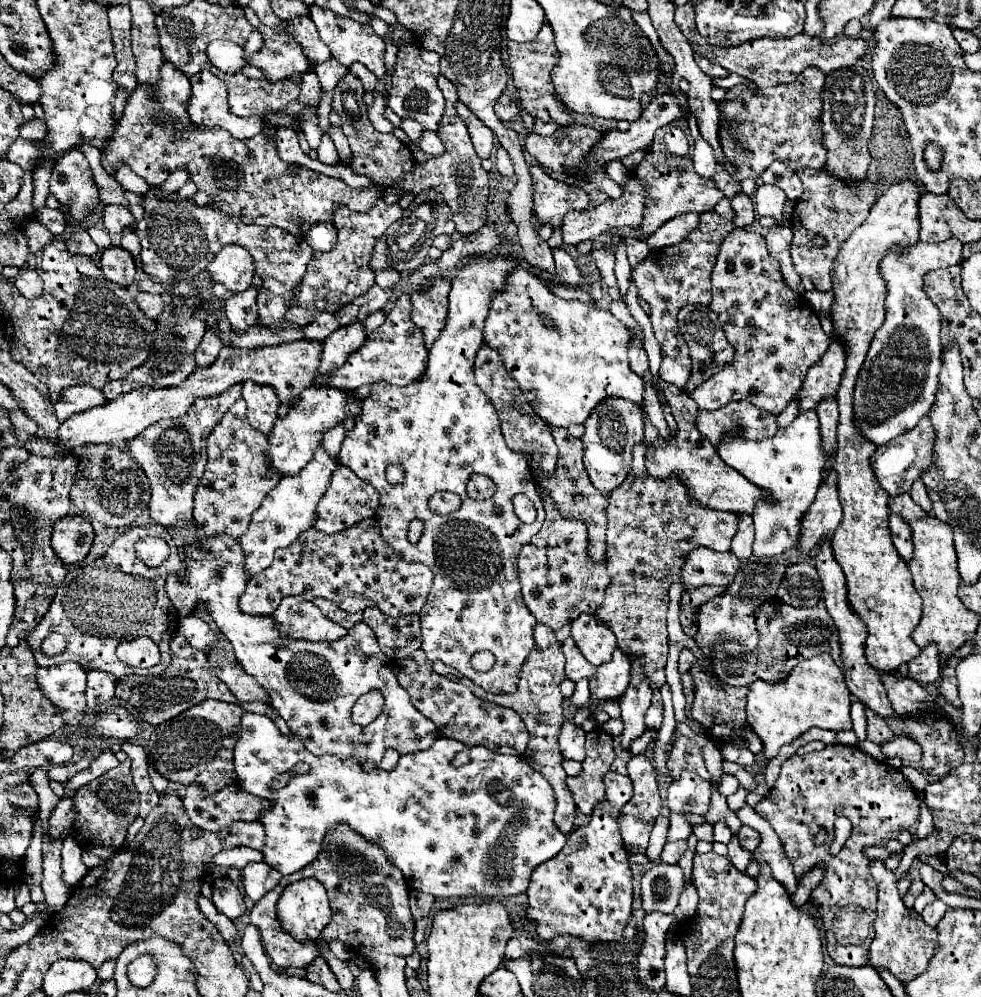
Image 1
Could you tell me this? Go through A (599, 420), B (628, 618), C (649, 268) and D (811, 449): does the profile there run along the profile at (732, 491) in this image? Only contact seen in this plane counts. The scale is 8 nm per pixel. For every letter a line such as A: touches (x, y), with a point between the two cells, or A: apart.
A: touches (642, 421)
B: touches (682, 484)
C: touches (671, 383)
D: touches (744, 478)

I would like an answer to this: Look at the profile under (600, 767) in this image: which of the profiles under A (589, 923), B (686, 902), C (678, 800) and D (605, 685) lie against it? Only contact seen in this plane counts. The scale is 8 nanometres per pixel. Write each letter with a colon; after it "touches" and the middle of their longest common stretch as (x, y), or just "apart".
A: touches (604, 791)
B: apart
C: apart
D: apart

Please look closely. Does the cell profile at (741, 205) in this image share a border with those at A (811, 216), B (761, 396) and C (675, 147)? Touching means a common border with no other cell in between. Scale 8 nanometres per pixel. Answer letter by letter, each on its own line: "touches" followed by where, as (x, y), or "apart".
A: apart
B: touches (741, 228)
C: apart

